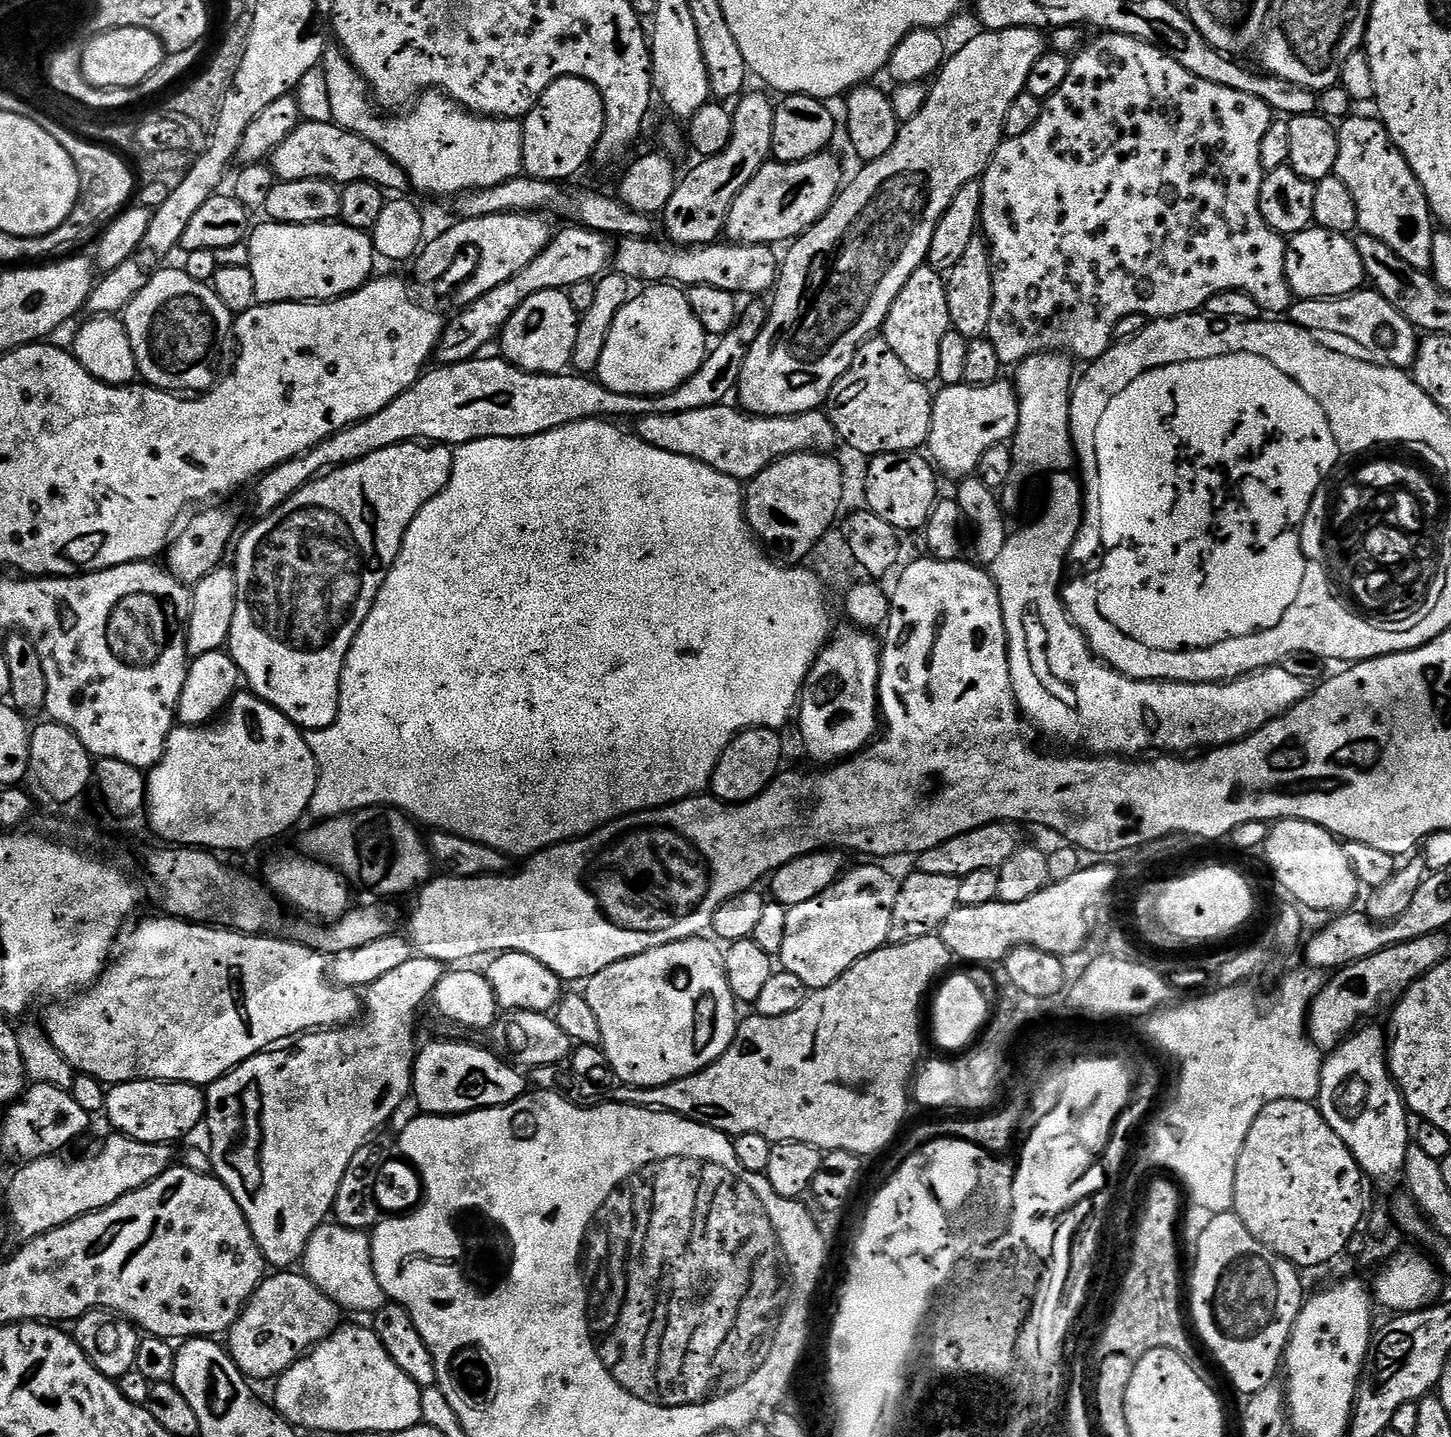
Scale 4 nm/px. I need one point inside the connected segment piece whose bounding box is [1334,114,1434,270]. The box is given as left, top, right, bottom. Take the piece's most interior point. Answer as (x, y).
(1392, 206)

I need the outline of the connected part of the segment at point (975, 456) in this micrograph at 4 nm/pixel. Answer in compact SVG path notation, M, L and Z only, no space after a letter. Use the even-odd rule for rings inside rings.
M999 380L984 387L970 387L968 384L945 385L933 397L932 430L928 435L927 449L933 463L946 475L961 480L973 475L979 467L982 454L996 444L1009 441L1016 433L1018 410L1015 385Z

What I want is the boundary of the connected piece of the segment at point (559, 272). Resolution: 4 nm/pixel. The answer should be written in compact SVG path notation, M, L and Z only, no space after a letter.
M564 226L561 232L557 231L553 235L544 252L538 254L534 262L530 262L530 266L526 266L517 276L490 290L482 298L478 298L471 306L461 307L460 313L445 323L440 343L434 353L435 363L447 366L479 357L483 353L480 351L491 340L493 343L499 337L504 323L514 314L514 310L518 310L523 300L542 290L566 290L577 282L595 281L609 271L613 260L613 241L604 233L579 226Z

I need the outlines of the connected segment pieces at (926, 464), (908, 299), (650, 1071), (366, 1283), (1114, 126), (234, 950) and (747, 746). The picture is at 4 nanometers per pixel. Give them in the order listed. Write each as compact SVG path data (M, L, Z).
M919 451L887 452L881 456L871 457L867 461L868 473L864 476L864 500L867 511L878 514L885 522L890 522L897 532L919 533L928 523L932 507L936 505L937 469L930 463L927 455Z
M925 266L914 270L914 274L910 274L910 282L906 282L898 298L894 298L894 306L890 306L890 314L886 314L882 329L882 339L894 354L898 354L902 366L906 366L914 378L925 382L935 381L938 377L938 345L952 326L944 281L945 277L933 268Z
M693 938L651 948L646 954L606 966L606 970L594 974L583 985L582 995L598 1018L600 1044L612 1067L613 1077L621 1085L657 1088L681 1080L710 1066L732 1044L738 1027L738 1001L726 978L721 945L709 940Z
M325 1222L308 1240L302 1257L303 1275L308 1277L322 1294L326 1294L341 1309L374 1314L383 1308L386 1297L372 1265L372 1241L369 1233L354 1228L343 1228L335 1222Z
M1113 32L1103 33L1095 38L1097 40L1089 39L1071 57L1068 73L1066 74L1066 82L1062 82L1062 86L1058 86L1056 93L1043 101L1044 109L1038 118L1038 122L1034 122L1034 130L1026 130L1026 134L1022 134L1018 138L1007 138L1001 142L996 153L992 155L992 161L989 162L988 168L984 171L982 177L980 185L982 190L980 228L982 229L984 239L988 242L988 251L992 258L992 281L994 282L994 307L990 310L990 326L988 327L986 339L992 343L1001 365L1004 366L1008 366L1008 364L1009 366L1021 364L1026 357L1033 356L1039 352L1059 352L1067 354L1077 361L1079 361L1078 359L1084 360L1083 362L1097 360L1107 348L1112 347L1114 343L1112 331L1114 326L1118 326L1118 322L1122 318L1126 318L1130 314L1138 314L1145 318L1196 314L1207 305L1210 298L1214 298L1214 294L1219 292L1244 292L1250 298L1254 298L1254 302L1258 302L1261 313L1264 314L1287 313L1294 303L1294 297L1286 278L1286 266L1284 265L1285 237L1271 228L1266 222L1266 218L1262 218L1260 213L1260 191L1262 190L1262 182L1266 175L1262 166L1262 138L1266 135L1266 130L1270 130L1272 125L1274 119L1272 109L1266 106L1266 102L1262 102L1250 94L1242 94L1238 90L1226 90L1226 86L1214 86L1214 82L1206 82L1206 78L1198 78L1194 74L1190 74L1190 70L1178 66L1178 62L1174 62L1174 58L1167 56L1161 48L1155 48L1141 40L1135 40L1129 36L1114 34Z
M179 918L163 919L142 921L128 937L126 937L127 935L123 937L124 945L122 945L122 940L114 959L105 967L103 974L91 988L81 991L71 1001L73 1004L69 1008L63 1008L60 1005L63 1003L56 1002L53 1003L56 1005L45 1014L44 1024L42 1024L43 1031L50 1043L58 1049L62 1058L77 1073L92 1076L105 1086L131 1080L162 1080L174 1084L207 1086L213 1084L218 1078L222 1078L233 1068L237 1068L242 1062L249 1060L251 1056L257 1056L259 1052L269 1051L273 1046L283 1045L285 1042L309 1032L338 1028L353 1023L361 1015L361 997L353 989L342 988L335 983L330 975L329 961L321 953L306 947L305 944L297 944L291 938L276 940L280 938L272 934L233 932L227 928L194 924Z
M748 728L744 732L739 732L718 758L710 781L711 795L726 804L745 804L747 800L755 800L763 794L782 772L780 763L784 760L784 744L780 741L780 735L781 733L775 728Z

